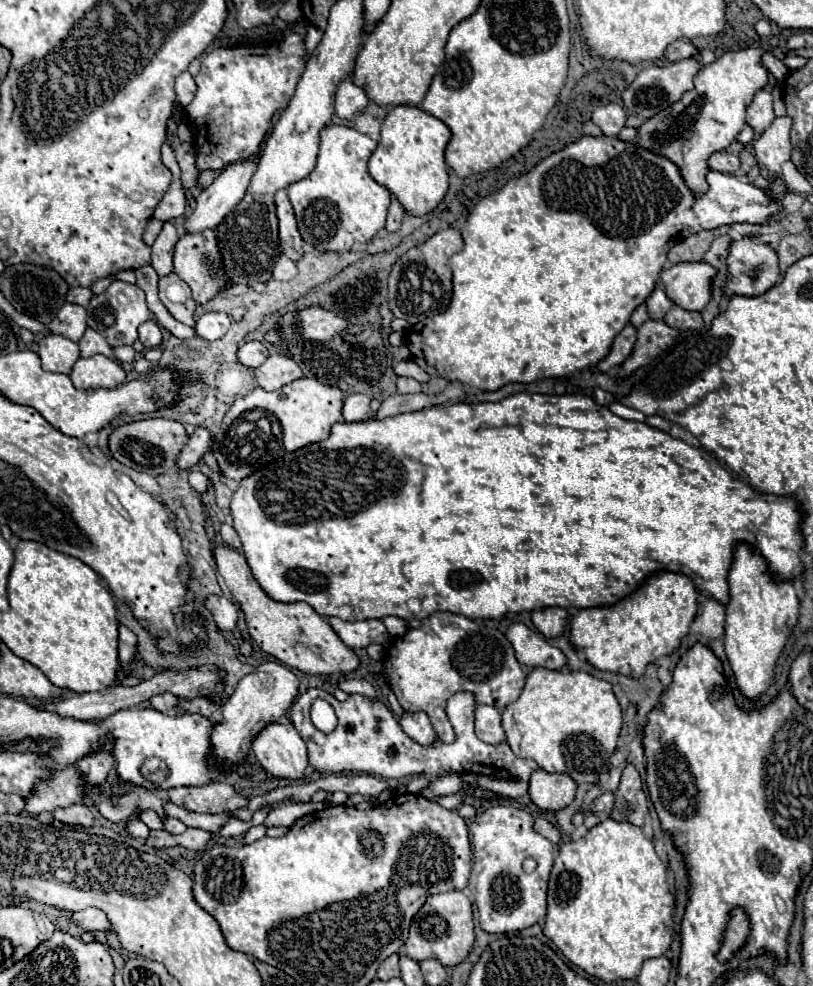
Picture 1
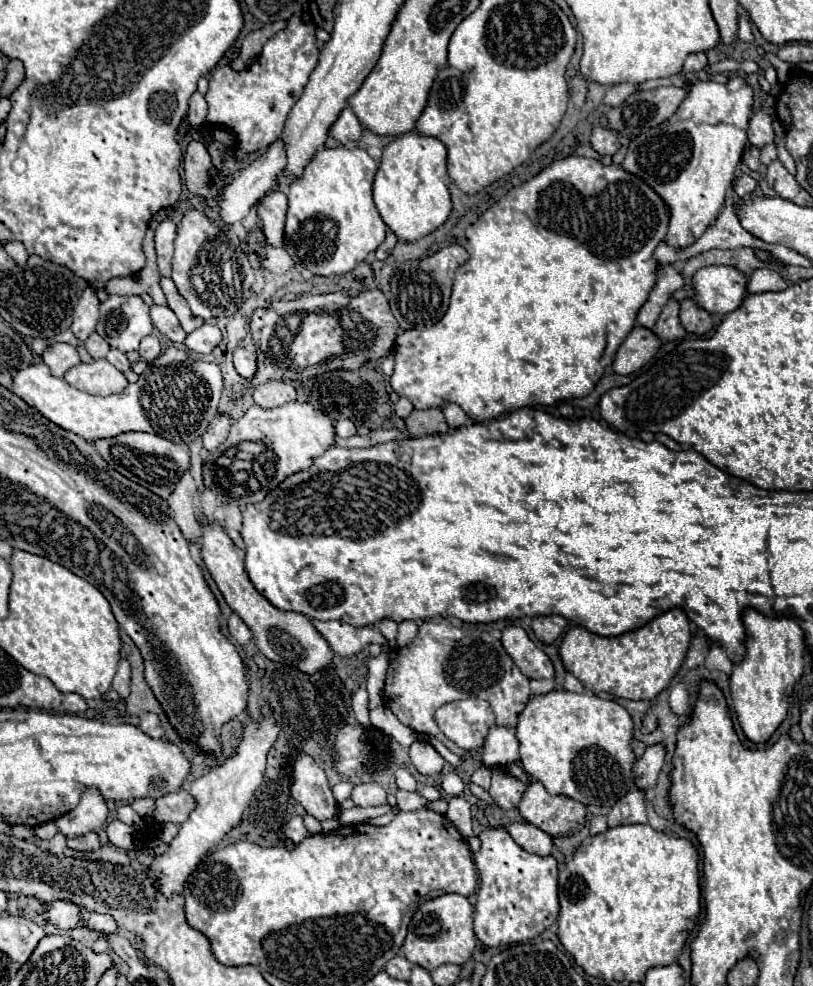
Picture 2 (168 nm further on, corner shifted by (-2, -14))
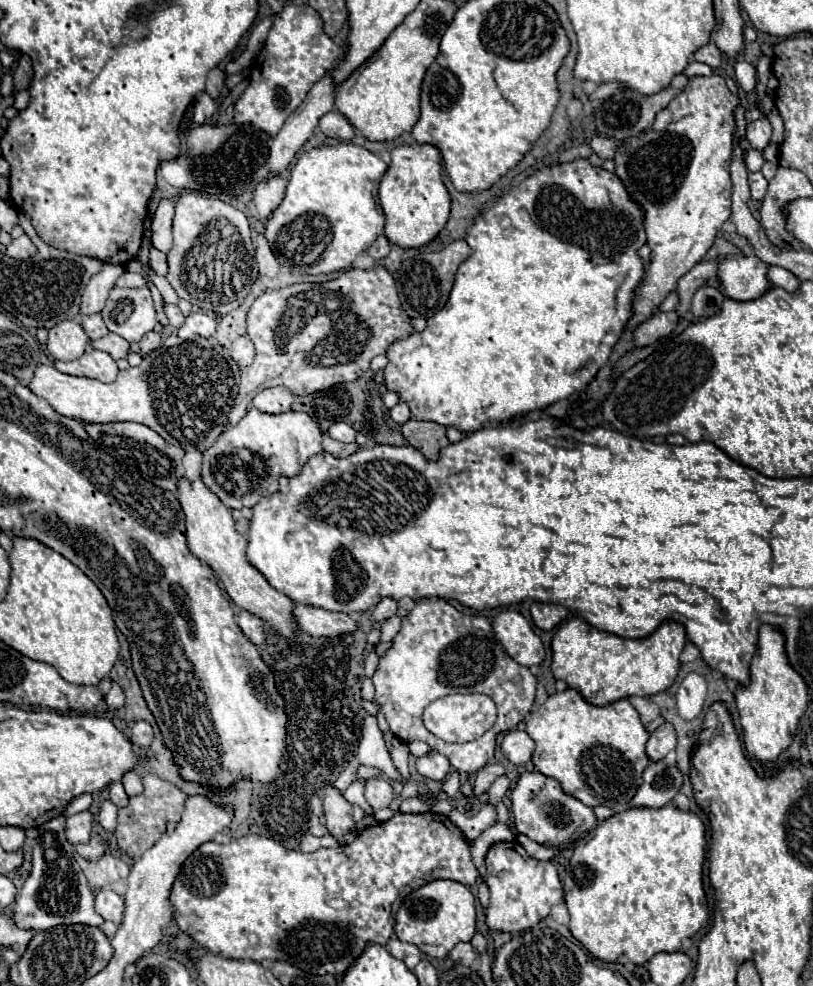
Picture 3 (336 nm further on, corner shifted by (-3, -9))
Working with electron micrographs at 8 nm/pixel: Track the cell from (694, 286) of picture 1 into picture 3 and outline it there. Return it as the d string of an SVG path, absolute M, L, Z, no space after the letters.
M735 255L719 261L719 291L735 301L753 301L769 289L767 265L755 255Z

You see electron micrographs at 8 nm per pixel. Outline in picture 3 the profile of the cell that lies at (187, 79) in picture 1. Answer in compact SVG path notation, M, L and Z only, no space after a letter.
M201 93L201 97L195 101L195 107L193 107L193 121L203 125L209 119L213 119L215 111L217 111L215 99L211 99L207 93Z

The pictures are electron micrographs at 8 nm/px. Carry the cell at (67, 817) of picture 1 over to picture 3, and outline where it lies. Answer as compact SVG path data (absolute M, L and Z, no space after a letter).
M95 833L95 835L91 835L89 843L75 845L75 851L77 851L81 857L85 857L85 859L95 861L95 859L99 859L99 857L107 851L107 841L105 841L101 835Z

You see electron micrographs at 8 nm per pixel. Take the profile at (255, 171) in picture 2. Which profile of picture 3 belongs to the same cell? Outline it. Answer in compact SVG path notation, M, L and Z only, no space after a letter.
M329 73L311 87L311 91L307 93L307 97L303 99L303 103L287 117L285 125L281 127L281 131L273 137L273 145L269 149L269 157L267 157L267 167L269 167L269 177L275 177L275 175L281 175L289 163L293 161L293 157L297 155L297 151L303 147L303 143L313 135L313 129L317 127L317 121L333 109L333 101L335 101L335 85L331 83L329 79Z

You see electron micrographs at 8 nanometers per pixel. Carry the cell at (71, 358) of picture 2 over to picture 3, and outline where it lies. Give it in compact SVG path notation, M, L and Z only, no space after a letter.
M63 321L49 329L47 351L55 361L73 361L85 353L89 337L75 321Z

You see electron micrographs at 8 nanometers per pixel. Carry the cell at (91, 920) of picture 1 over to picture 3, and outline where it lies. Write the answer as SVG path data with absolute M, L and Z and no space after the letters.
M101 889L97 895L95 895L95 911L105 919L105 921L113 921L113 923L121 923L123 919L123 909L125 909L125 903L123 899L111 891L111 889Z

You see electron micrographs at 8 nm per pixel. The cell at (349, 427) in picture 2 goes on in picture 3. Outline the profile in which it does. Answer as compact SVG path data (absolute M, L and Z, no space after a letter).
M343 421L333 423L333 425L329 427L327 433L329 433L333 439L343 441L343 443L351 443L351 441L355 441L355 429L353 429L349 423L343 423Z

